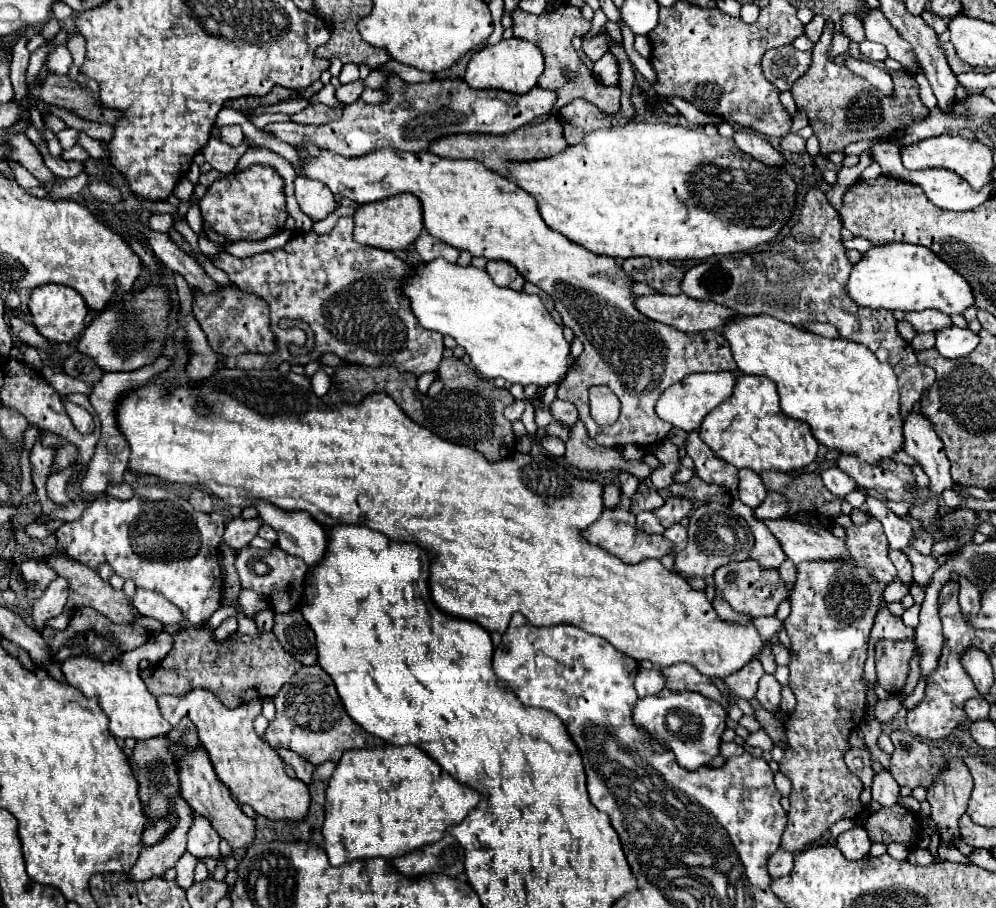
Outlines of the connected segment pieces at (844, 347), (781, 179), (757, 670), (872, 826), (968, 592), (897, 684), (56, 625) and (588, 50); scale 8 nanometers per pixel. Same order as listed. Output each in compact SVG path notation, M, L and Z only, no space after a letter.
M770 314L732 318L724 324L722 334L732 348L738 370L770 378L778 388L782 412L810 424L820 444L856 454L870 464L890 458L892 452L902 448L894 370L890 364L878 362L864 344L824 338Z
M626 122L620 126L612 126L612 128L600 128L600 130L584 134L580 144L568 146L564 152L560 152L556 156L542 158L542 160L530 160L530 162L508 162L508 172L510 172L510 178L522 190L526 190L528 194L532 194L536 198L540 216L548 228L564 234L570 242L576 242L594 254L610 256L610 258L648 256L648 258L672 262L672 260L704 260L704 258L718 256L718 254L732 254L732 252L740 252L740 250L750 250L758 244L774 240L778 230L788 222L788 218L794 210L794 196L796 196L796 184L794 184L792 176L788 176L786 168L764 166L762 162L754 160L752 156L740 152L740 148L736 148L732 138L706 136L702 128L684 128L684 126L672 126L666 122L656 122L656 124Z
M754 658L754 660L750 660L750 664L746 664L744 668L740 668L738 672L726 676L724 682L732 690L734 696L750 700L750 698L754 698L756 688L758 688L758 680L762 676L764 676L764 668L762 668L760 660Z
M894 804L870 814L864 822L864 828L872 842L882 842L882 844L900 842L906 844L908 848L914 848L920 822L910 810L906 810L900 804Z
M960 576L960 608L964 616L976 616L980 612L980 590L968 584L964 576Z
M880 640L876 644L876 672L878 672L878 684L890 692L900 694L908 676L908 662L912 658L914 644L910 640L906 642L894 642L894 640Z
M65 607L62 614L56 616L56 618L51 618L50 620L48 620L45 627L51 627L57 630L65 630L72 616L73 612Z
M600 30L594 40L590 40L588 36L584 36L584 38L582 38L582 50L584 50L584 54L586 54L592 62L600 60L600 58L608 52L608 44L606 44L606 38L604 38L604 30Z

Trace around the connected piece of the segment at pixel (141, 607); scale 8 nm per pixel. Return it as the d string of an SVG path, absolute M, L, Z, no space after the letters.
M140 588L136 590L134 606L136 606L136 610L142 616L156 618L162 624L178 624L184 618L182 612L180 612L180 608L176 608L174 604L170 604L168 600L164 600L164 596L154 594L154 592L142 592Z

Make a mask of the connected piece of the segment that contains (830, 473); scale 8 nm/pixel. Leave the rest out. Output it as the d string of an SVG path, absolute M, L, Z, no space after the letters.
M838 466L824 468L824 470L820 472L820 478L824 480L826 488L828 488L832 494L840 496L840 498L844 498L848 492L852 492L852 490L856 488L856 482L854 482L848 474L844 474Z

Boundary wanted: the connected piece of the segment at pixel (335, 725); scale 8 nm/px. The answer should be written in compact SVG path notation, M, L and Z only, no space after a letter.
M318 664L302 666L300 672L296 672L290 682L282 686L276 696L272 696L272 702L276 706L276 718L266 728L262 736L264 742L268 742L274 750L292 750L314 766L320 766L328 760L338 762L342 752L346 750L384 746L380 738L366 734L362 728L358 728L358 724L352 722L352 718L344 710L332 678Z

